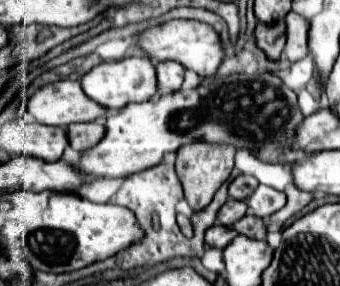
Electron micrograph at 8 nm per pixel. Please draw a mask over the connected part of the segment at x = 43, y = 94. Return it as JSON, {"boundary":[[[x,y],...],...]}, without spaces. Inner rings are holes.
{"boundary":[[[61,80],[43,86],[27,100],[27,112],[49,126],[69,126],[73,122],[93,122],[101,118],[107,108],[89,100],[75,80]]]}

